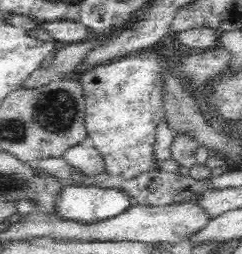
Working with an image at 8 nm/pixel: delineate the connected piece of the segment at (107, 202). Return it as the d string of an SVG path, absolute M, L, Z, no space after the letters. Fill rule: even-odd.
M81 187L63 188L58 201L58 215L67 219L76 219L83 223L106 220L123 213L131 207L131 196L109 187Z

